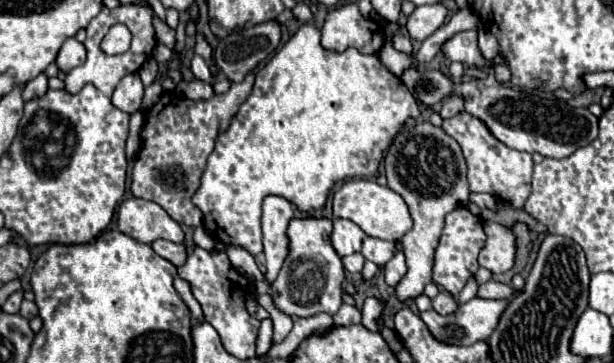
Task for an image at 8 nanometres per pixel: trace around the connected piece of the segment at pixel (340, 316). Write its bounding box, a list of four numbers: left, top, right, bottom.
[334,305,360,327]

